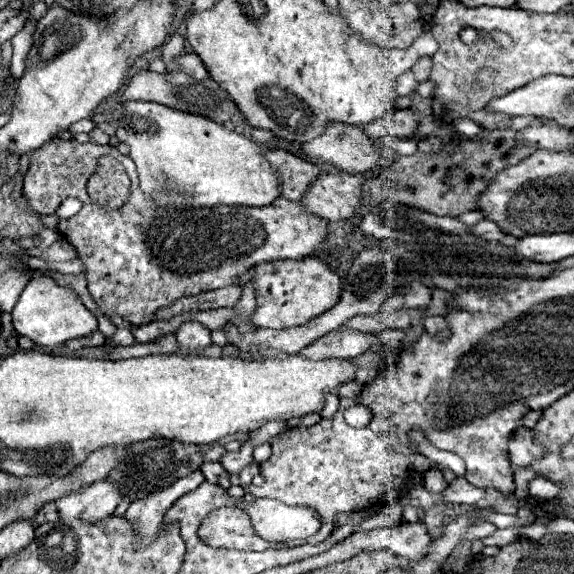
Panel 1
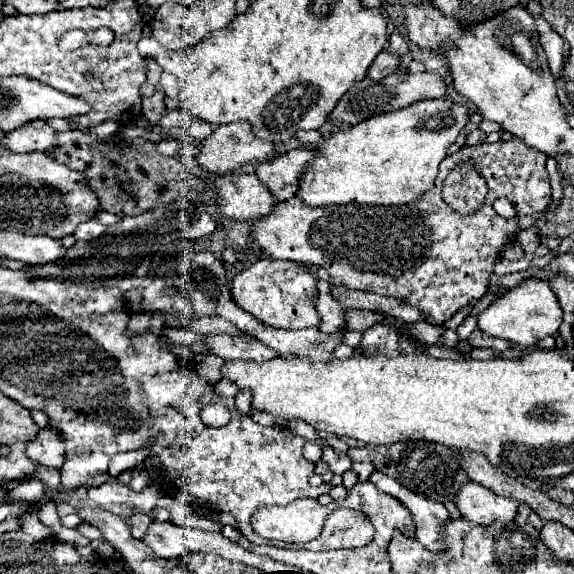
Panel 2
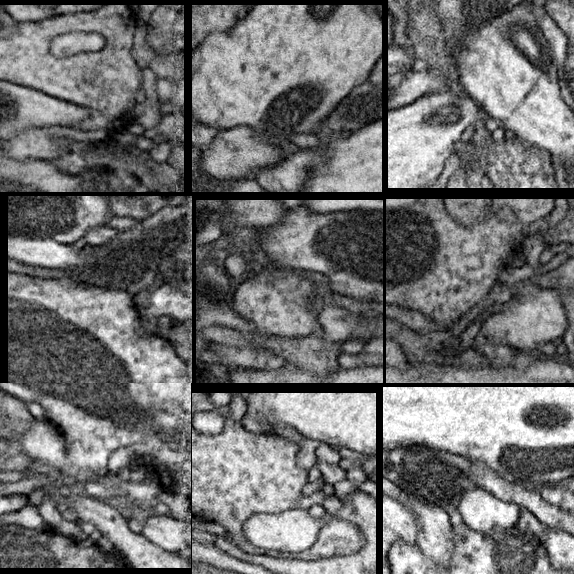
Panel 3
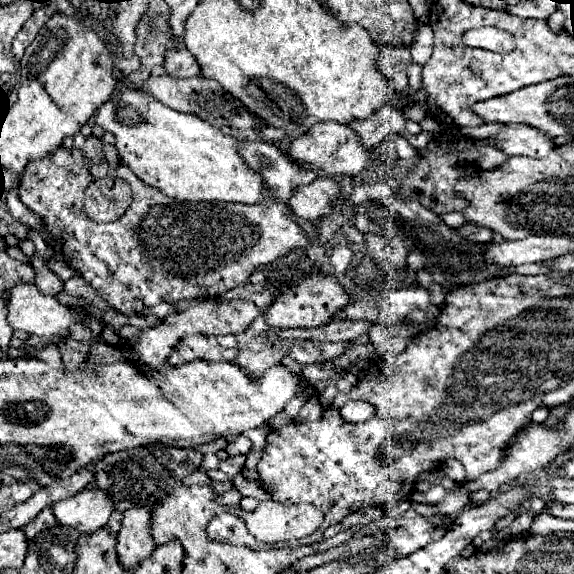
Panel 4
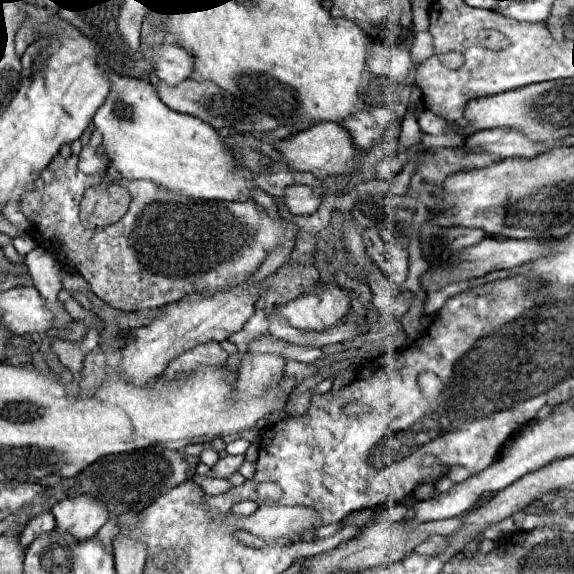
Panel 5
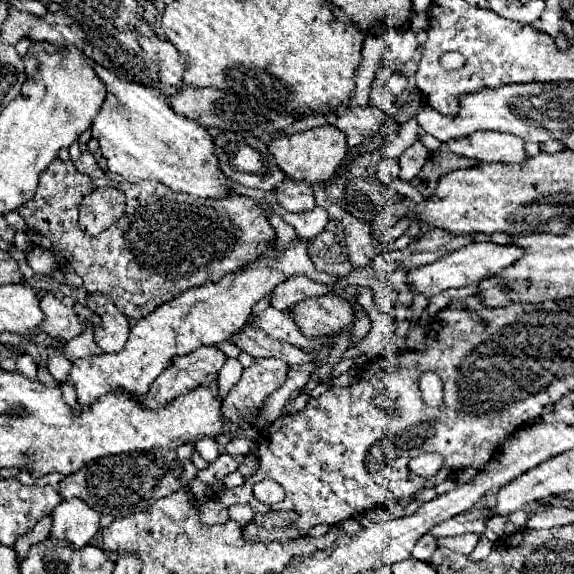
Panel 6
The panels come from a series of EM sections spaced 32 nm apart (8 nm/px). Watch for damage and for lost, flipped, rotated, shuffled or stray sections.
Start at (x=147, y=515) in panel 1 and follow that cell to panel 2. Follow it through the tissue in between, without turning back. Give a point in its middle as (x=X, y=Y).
(x=429, y=517)

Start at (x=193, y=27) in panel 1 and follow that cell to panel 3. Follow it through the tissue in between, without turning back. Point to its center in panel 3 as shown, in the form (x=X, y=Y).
(x=283, y=70)

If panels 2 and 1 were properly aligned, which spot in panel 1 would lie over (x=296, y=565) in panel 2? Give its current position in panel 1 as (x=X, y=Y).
(x=277, y=565)

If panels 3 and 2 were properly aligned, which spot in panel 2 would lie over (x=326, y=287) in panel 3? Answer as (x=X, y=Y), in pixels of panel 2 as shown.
(x=322, y=279)

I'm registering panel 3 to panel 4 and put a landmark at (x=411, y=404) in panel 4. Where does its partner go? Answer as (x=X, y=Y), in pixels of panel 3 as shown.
(x=161, y=398)

